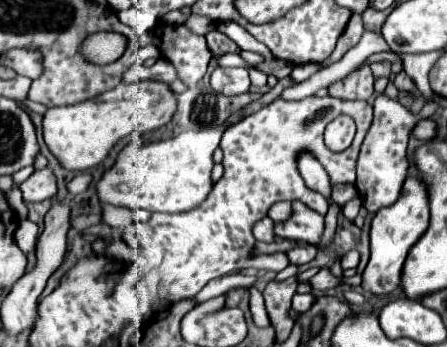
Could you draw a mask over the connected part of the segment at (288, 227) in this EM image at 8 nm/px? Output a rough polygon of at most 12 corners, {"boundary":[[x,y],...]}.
{"boundary":[[295,201],[291,219],[275,237],[317,245],[325,219]]}

